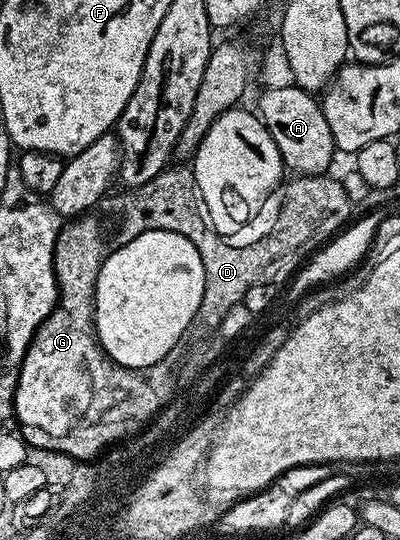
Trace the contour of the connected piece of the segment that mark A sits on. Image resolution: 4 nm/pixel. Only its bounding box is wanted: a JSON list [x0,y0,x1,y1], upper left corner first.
[256,83,336,175]

